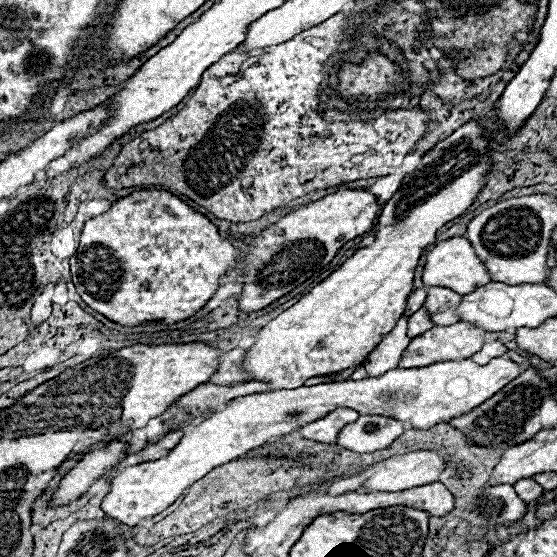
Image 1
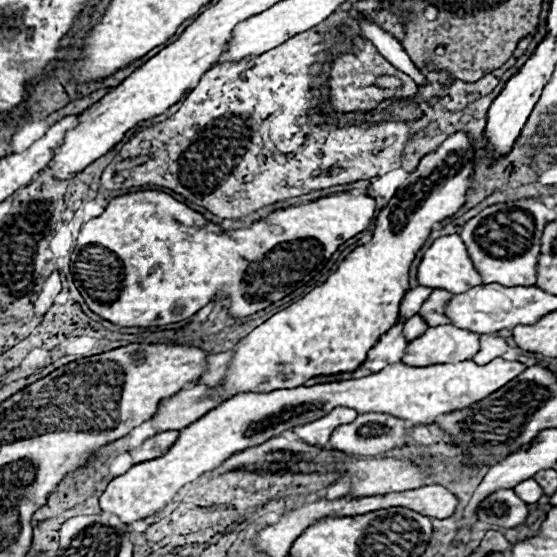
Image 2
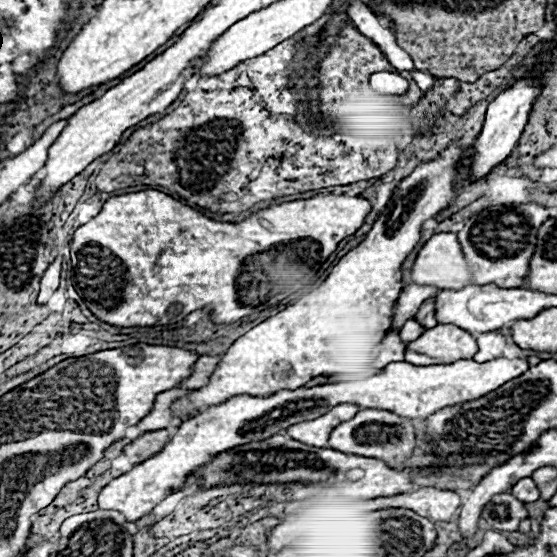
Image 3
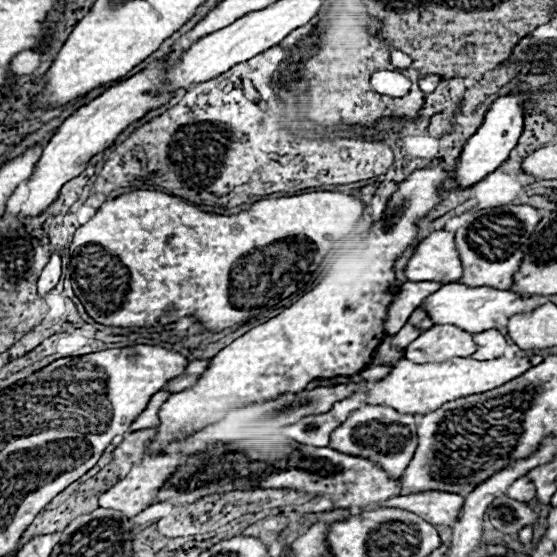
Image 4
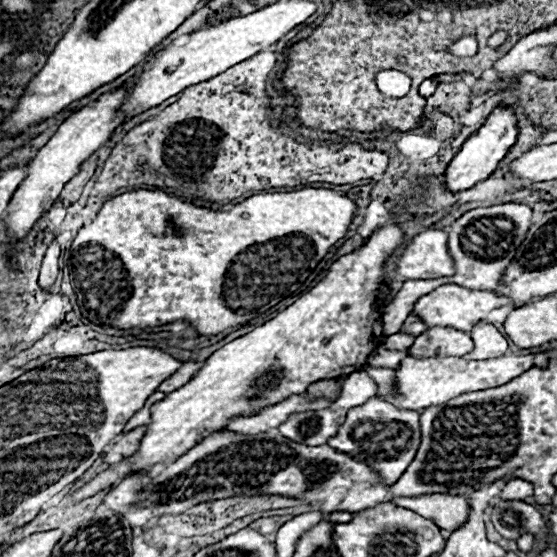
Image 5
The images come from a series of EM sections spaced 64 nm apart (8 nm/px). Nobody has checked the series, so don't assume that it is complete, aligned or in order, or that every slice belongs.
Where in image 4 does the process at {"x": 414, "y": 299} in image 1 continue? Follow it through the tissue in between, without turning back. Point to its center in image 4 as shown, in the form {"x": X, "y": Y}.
{"x": 412, "y": 294}

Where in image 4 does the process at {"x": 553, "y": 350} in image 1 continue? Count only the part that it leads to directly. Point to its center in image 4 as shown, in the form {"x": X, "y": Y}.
{"x": 549, "y": 327}

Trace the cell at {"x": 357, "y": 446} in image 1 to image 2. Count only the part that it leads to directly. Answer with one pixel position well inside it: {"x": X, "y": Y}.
{"x": 372, "y": 434}

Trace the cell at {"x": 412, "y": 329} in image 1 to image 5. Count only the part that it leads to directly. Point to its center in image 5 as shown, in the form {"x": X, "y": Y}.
{"x": 401, "y": 341}

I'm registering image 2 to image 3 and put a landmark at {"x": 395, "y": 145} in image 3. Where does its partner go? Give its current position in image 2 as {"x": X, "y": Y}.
{"x": 395, "y": 145}

